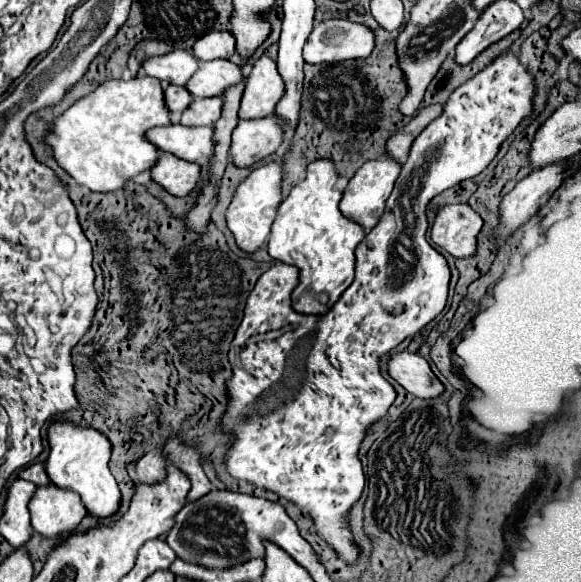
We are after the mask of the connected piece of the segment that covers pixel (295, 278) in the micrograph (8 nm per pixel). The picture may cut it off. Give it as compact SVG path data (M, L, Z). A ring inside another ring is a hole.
M505 52L449 96L443 114L435 118L413 142L411 154L403 164L403 170L387 200L385 214L355 252L355 280L327 314L309 316L293 310L291 294L299 284L299 268L283 262L277 262L263 272L247 298L243 322L237 328L233 346L229 350L233 376L225 384L227 404L219 424L223 432L233 436L233 444L223 456L225 468L237 480L257 484L299 506L301 512L313 520L317 536L327 546L331 542L325 538L355 538L349 526L349 514L365 490L359 446L367 436L367 430L387 414L397 396L395 388L381 376L379 360L405 338L423 330L447 306L451 272L447 260L427 242L425 234L429 224L425 220L425 208L429 200L441 194L445 188L473 178L489 166L501 142L519 126L523 118L529 116L531 98L531 74L525 72L525 68L519 64L519 58ZM285 372L287 384L281 384ZM261 408L277 410L265 412L262 416Z

